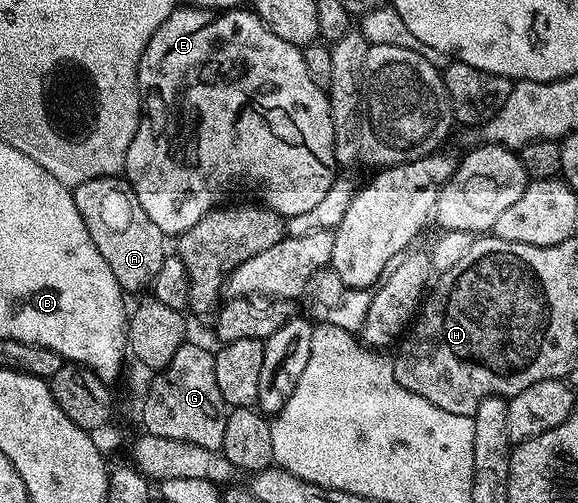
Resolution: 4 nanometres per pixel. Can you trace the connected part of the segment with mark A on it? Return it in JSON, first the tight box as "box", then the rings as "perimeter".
{"box":[72,176,167,294],"perimeter":[[[121,176],[91,178],[91,182],[83,182],[72,189],[72,194],[87,226],[87,234],[91,234],[91,242],[99,246],[99,254],[103,254],[107,266],[111,266],[111,274],[115,274],[115,282],[119,282],[122,292],[132,294],[144,288],[146,291],[155,274],[159,274],[159,266],[163,266],[167,237],[155,222],[151,222],[147,210],[139,206],[139,198],[128,180]]]}

